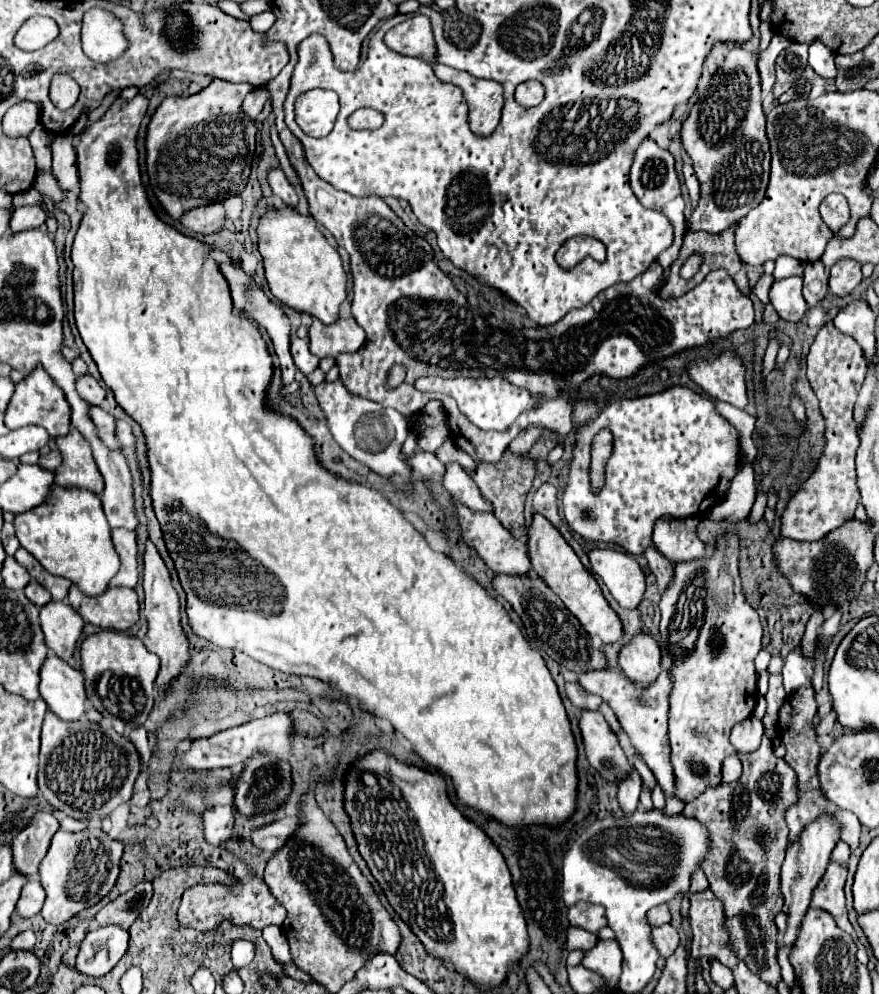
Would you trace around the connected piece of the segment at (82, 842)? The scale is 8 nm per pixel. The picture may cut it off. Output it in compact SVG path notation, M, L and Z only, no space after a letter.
M90 826L82 832L58 830L40 866L40 882L46 890L46 904L40 912L42 918L58 926L76 916L78 912L100 902L118 880L122 854L124 844L118 840L110 840L100 828Z

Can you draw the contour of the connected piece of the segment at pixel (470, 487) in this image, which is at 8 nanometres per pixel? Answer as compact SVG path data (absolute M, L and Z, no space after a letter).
M456 462L446 464L446 474L444 474L444 488L462 504L466 504L472 510L482 510L482 512L492 512L492 506L482 500L482 494L470 474L458 466Z

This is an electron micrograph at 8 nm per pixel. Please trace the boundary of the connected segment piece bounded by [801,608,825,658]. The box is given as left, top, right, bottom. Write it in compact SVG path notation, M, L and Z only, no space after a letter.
M815 608L812 616L806 624L804 636L802 638L801 647L802 654L806 657L812 657L815 650L815 642L819 633L819 628L825 621L821 608Z

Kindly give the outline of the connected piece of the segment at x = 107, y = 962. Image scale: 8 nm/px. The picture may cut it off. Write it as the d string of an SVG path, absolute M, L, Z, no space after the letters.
M108 924L86 934L76 958L76 970L94 978L106 976L128 950L128 930Z

